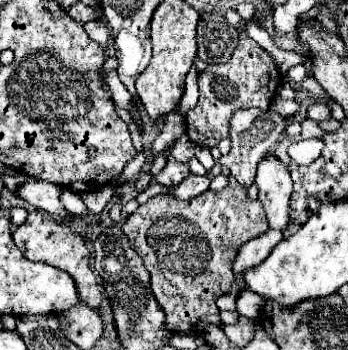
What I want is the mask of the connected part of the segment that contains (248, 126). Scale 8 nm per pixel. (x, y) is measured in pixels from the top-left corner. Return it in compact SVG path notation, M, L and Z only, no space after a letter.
M250 108L250 110L236 110L236 114L230 118L230 138L232 138L232 150L230 154L222 156L220 160L215 160L211 155L210 149L204 145L196 145L195 157L202 163L206 173L208 173L213 166L218 163L226 166L230 170L230 174L244 186L248 188L254 182L254 174L256 174L256 166L260 164L260 160L268 154L268 150L272 150L282 132L286 128L284 116L280 116L274 110L258 110L258 108Z

